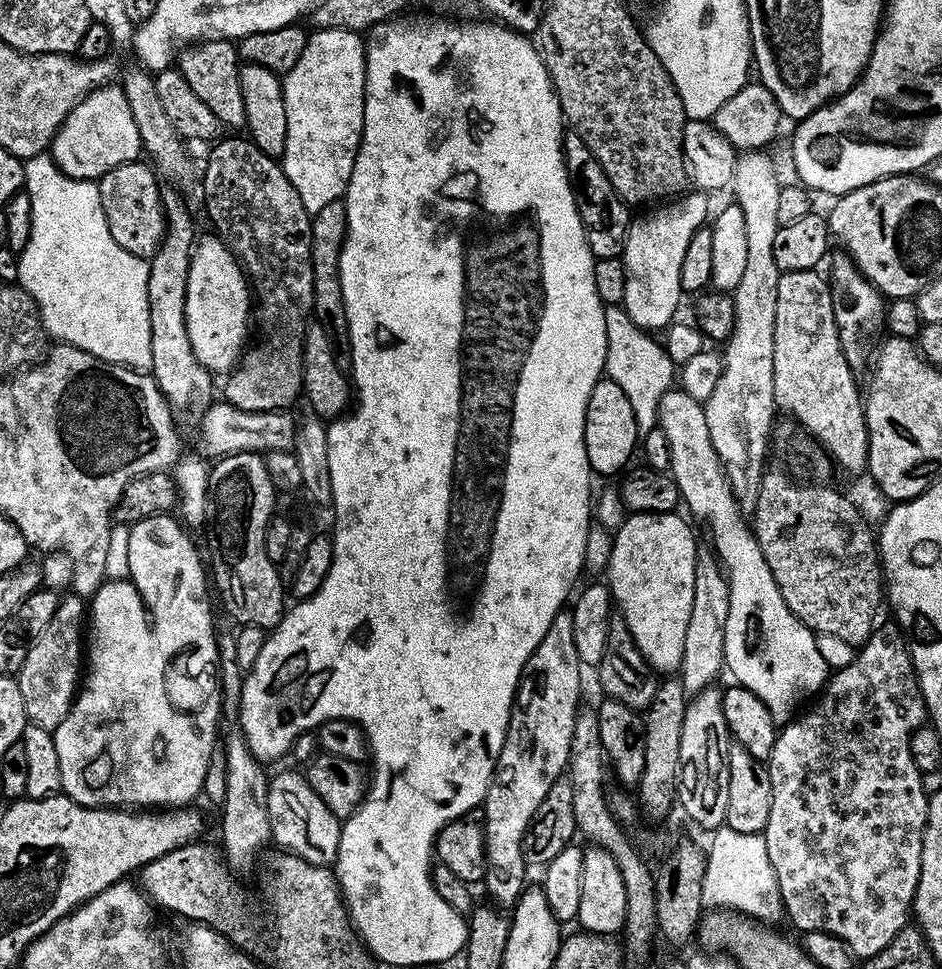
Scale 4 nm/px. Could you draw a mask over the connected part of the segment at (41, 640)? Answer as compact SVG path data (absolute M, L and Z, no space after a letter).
M75 594L67 595L60 596L60 605L58 610L54 610L54 618L50 618L50 622L46 622L46 630L42 630L42 634L32 640L26 654L26 662L22 662L18 673L22 706L29 721L49 730L55 730L66 718L72 708L72 701L78 695L78 685L82 680L82 633L86 628L86 600Z

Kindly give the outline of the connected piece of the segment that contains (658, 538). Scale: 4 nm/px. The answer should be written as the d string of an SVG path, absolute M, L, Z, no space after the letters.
M638 512L629 515L615 529L612 552L606 569L606 583L618 615L624 619L636 643L636 649L648 661L649 668L660 674L672 674L682 662L682 646L686 646L686 626L690 622L690 606L694 606L694 566L696 536L692 528L676 512L654 514Z

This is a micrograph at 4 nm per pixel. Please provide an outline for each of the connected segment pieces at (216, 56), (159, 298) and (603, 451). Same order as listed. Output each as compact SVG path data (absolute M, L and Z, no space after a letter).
M226 40L197 42L185 47L178 56L178 69L182 78L228 130L243 129L246 122L246 106L242 106L240 93L240 65L237 45Z
M165 191L164 217L168 223L164 241L148 261L148 281L146 282L146 298L150 306L150 374L156 379L157 386L168 400L173 413L199 418L214 402L212 396L213 373L209 372L198 362L194 354L194 346L190 346L190 334L186 334L186 278L192 261L192 212L184 205L184 200L176 192Z
M602 378L590 390L590 402L586 402L586 426L584 427L584 441L586 442L586 458L590 462L593 473L612 476L615 472L623 473L629 467L628 459L638 452L638 431L636 429L634 409L626 398L625 391L612 380Z

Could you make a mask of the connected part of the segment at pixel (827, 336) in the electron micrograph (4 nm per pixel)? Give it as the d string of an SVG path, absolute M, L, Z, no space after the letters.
M798 270L797 272L782 272L778 278L778 310L774 318L774 398L777 409L795 420L834 461L835 467L844 472L863 473L868 467L868 423L864 417L864 402L862 388L856 385L857 373L846 362L844 351L840 345L840 331L834 322L834 302L832 301L832 289L829 281L820 277L821 273L816 270Z

